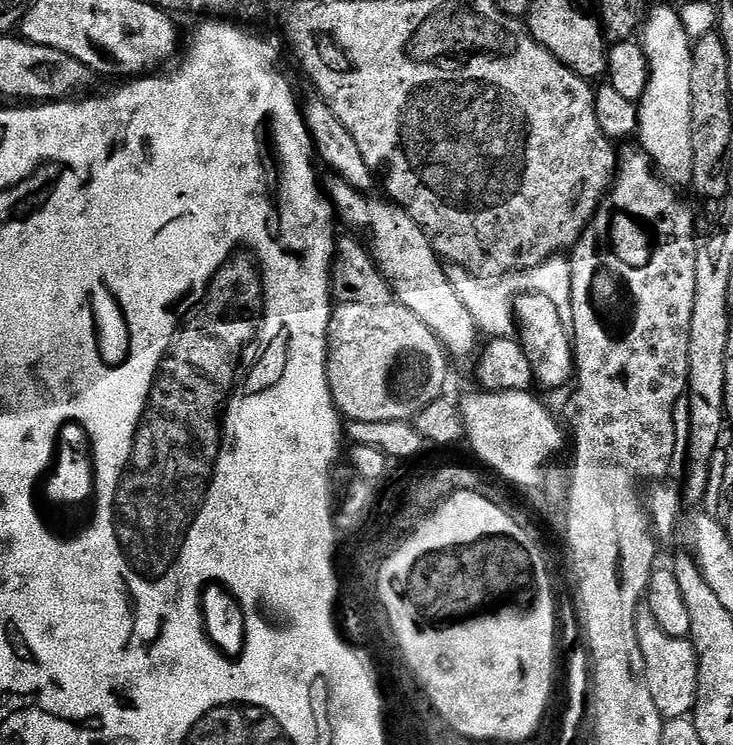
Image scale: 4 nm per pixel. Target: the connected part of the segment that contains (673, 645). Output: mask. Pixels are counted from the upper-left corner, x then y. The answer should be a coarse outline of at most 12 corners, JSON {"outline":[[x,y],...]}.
{"outline":[[636,609],[650,698],[665,720],[695,706],[691,640]]}

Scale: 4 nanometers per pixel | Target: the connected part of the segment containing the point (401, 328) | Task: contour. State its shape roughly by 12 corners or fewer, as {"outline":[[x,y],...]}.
{"outline":[[336,304],[328,389],[358,422],[411,421],[450,357],[406,306]]}

